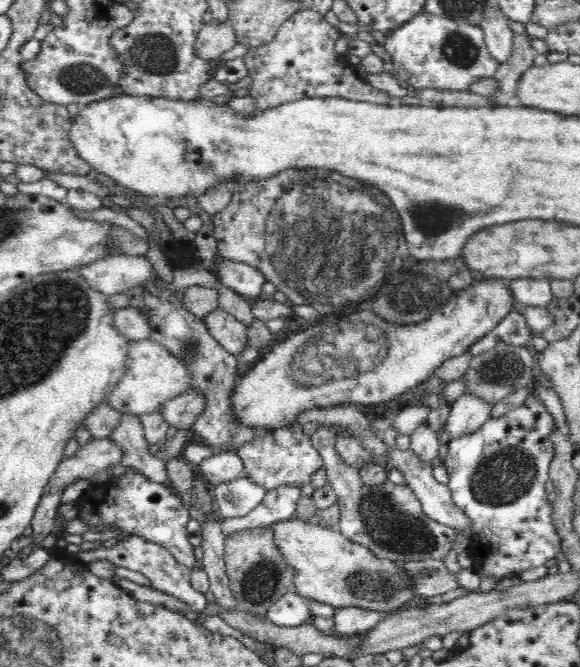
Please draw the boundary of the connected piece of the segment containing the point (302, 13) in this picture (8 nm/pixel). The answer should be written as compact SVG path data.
M302 8L283 22L272 42L249 49L243 56L248 75L252 79L249 94L254 98L254 111L276 108L286 102L303 98L357 99L374 104L397 104L388 92L374 88L357 73L353 60L334 50L340 31L330 25L324 15L310 8Z

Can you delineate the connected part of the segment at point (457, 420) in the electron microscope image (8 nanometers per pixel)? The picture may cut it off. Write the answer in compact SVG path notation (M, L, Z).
M465 392L451 404L446 423L449 437L458 438L482 428L492 418L491 410L492 404Z

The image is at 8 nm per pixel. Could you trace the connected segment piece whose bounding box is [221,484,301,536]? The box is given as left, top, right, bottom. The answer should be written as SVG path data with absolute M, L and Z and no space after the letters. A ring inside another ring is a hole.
M278 486L278 488L266 489L266 494L252 510L238 518L221 518L222 530L225 536L232 536L246 528L260 528L271 526L281 520L295 518L298 498L300 498L300 486Z

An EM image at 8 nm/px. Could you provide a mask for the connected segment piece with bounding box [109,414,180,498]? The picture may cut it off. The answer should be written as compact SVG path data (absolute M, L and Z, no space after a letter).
M123 414L120 424L109 437L124 451L122 465L135 468L152 482L169 486L173 494L180 498L176 485L170 481L164 461L150 448L138 416Z

